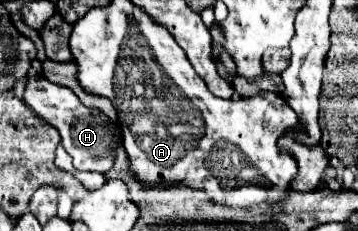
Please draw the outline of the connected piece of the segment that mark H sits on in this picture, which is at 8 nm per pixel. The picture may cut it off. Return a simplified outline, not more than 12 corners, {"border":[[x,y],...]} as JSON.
{"border":[[31,77],[23,101],[55,125],[79,171],[107,173],[119,123],[63,85]]}

